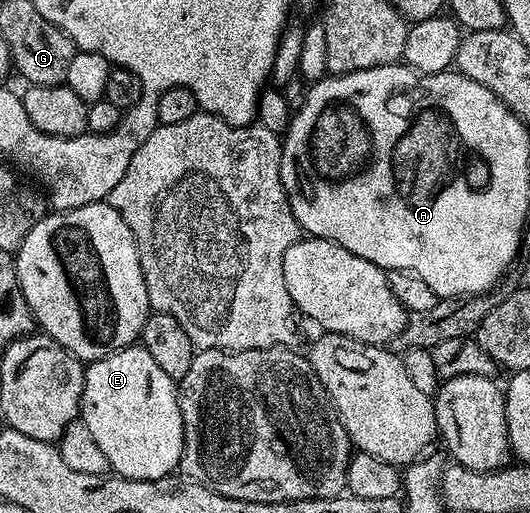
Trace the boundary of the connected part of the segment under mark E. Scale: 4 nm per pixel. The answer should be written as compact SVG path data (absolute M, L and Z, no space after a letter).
M138 344L90 362L83 374L81 420L118 476L161 479L179 469L183 420L177 382L169 379L149 351Z

